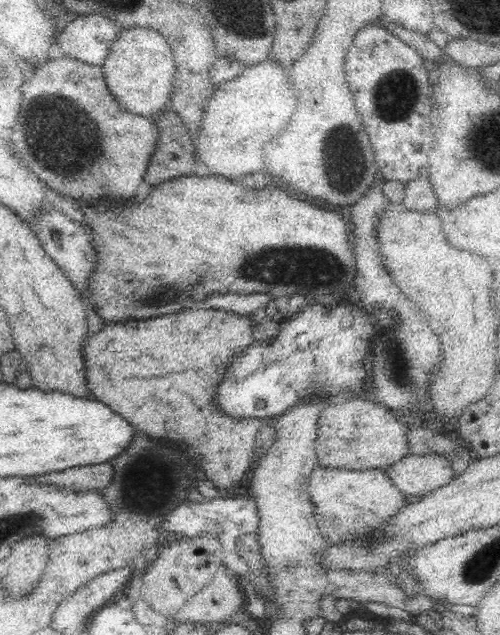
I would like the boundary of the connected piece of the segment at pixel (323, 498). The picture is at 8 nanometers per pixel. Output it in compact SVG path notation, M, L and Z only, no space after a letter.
M316 466L312 469L307 485L317 525L329 543L356 537L363 539L364 534L368 534L406 505L403 501L404 494L398 492L382 469L353 471L344 467Z

